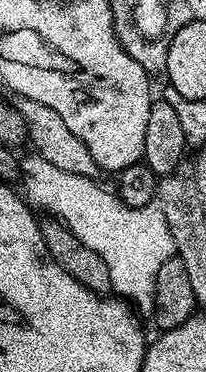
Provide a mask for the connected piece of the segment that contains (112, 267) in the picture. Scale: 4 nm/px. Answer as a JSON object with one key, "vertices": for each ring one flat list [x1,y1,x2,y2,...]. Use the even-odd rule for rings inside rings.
{"vertices":[[34,153,22,156,19,167,28,204,36,212,50,213,74,233,81,245,93,249,109,269,111,291,126,300,140,316,150,316,155,309,157,273,175,255,173,233,169,233,165,213,161,213,159,206,114,205,103,219,103,191,94,178,65,173]]}

